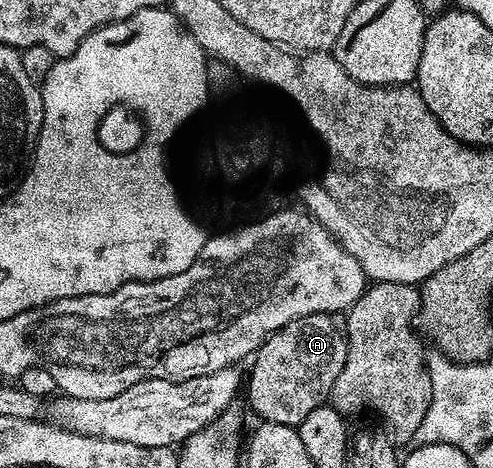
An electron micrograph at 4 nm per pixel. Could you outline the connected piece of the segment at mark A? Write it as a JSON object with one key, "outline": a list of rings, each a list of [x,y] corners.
{"outline":[[[317,313],[309,317],[301,317],[297,321],[289,321],[289,325],[280,331],[274,331],[259,347],[253,356],[255,364],[251,367],[251,376],[245,379],[245,395],[251,407],[260,416],[260,420],[268,423],[280,423],[297,428],[305,417],[318,407],[328,402],[333,381],[345,369],[347,356],[347,320],[342,314]]]}

